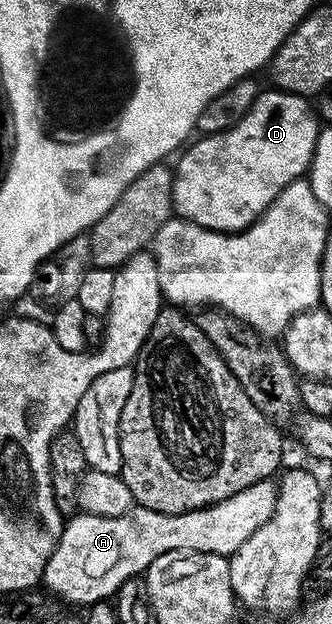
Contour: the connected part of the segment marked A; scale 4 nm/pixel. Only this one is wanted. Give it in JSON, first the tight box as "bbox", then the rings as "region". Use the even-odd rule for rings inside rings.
{"bbox":[44,480,277,608],"region":[[[266,480],[235,492],[235,496],[227,496],[227,500],[182,514],[140,508],[128,510],[123,516],[74,513],[62,525],[59,544],[45,565],[44,589],[62,603],[74,602],[88,608],[94,602],[112,599],[123,583],[144,575],[151,563],[167,552],[226,556],[235,553],[247,536],[267,524],[276,503],[277,486]]]}

